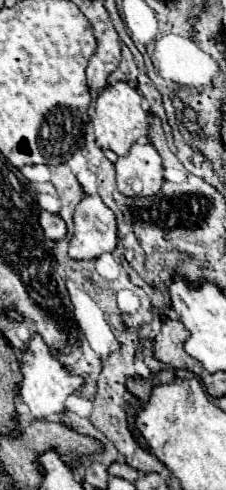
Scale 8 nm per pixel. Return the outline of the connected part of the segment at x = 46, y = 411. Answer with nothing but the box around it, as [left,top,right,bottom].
[20,334,84,420]

